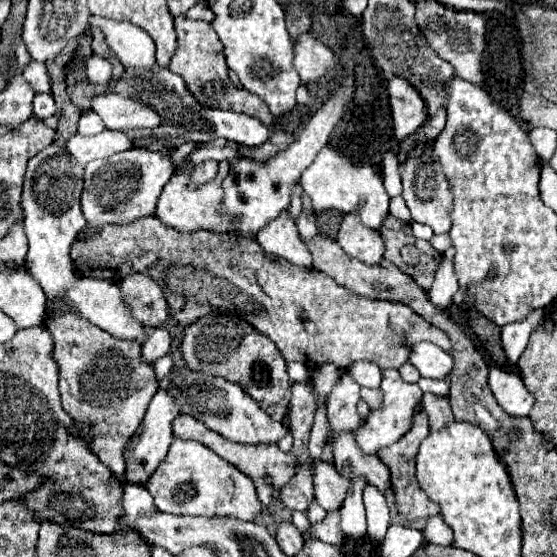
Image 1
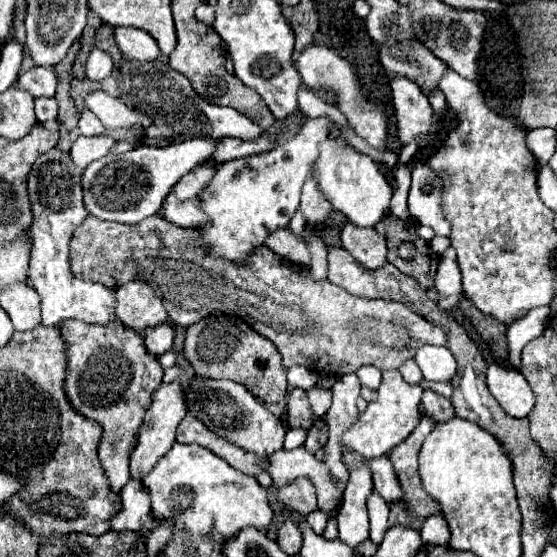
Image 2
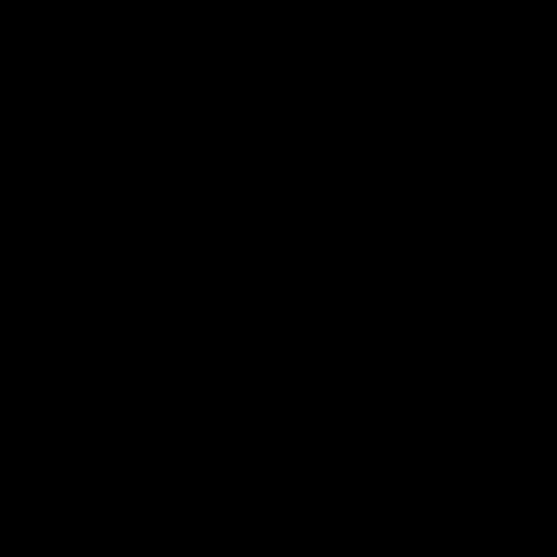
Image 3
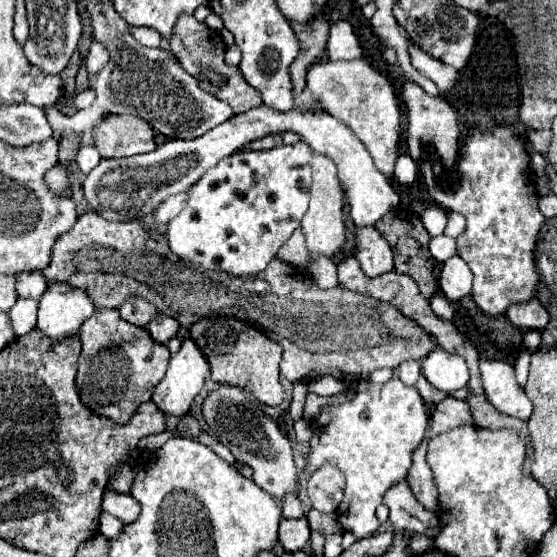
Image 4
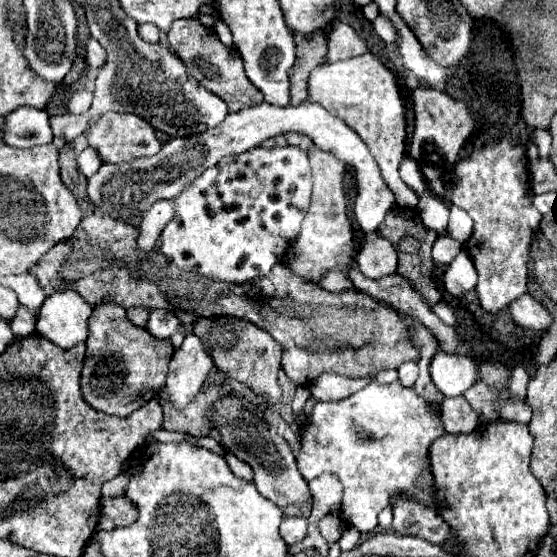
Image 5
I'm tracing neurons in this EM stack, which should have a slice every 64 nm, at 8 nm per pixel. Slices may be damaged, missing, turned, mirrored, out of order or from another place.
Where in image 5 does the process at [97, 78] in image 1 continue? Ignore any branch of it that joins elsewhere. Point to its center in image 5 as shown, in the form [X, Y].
[97, 57]

